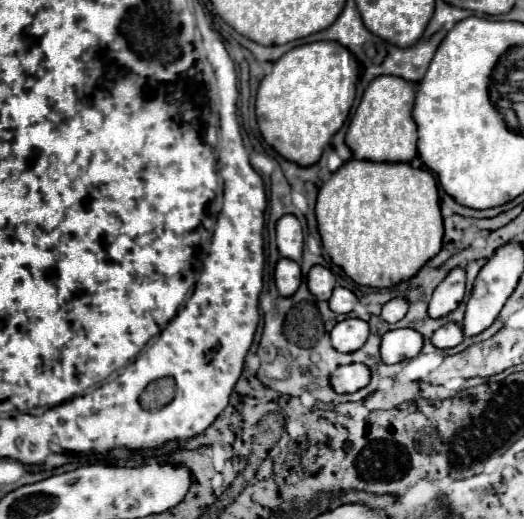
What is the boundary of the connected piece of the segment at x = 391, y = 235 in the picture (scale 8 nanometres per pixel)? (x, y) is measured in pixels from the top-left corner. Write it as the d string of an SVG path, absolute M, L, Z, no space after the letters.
M346 161L332 177L320 187L316 201L318 231L322 235L324 251L332 263L342 267L344 273L364 287L394 287L414 277L442 247L442 215L438 185L430 171L414 169L410 163L374 163L374 161Z

